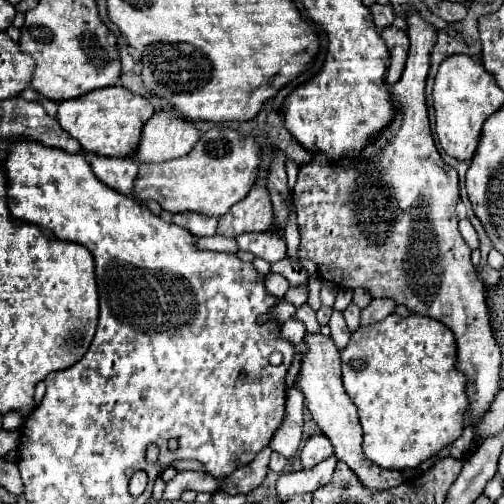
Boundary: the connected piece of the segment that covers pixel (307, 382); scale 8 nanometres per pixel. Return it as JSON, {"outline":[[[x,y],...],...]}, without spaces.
{"outline":[[[309,332],[305,334],[303,340],[305,340],[305,346],[309,350],[305,354],[305,360],[303,360],[303,366],[301,366],[301,372],[299,372],[295,386],[303,392],[305,402],[309,406],[309,412],[313,414],[313,418],[319,424],[323,434],[309,436],[309,440],[305,442],[305,446],[301,450],[301,466],[303,468],[315,466],[317,462],[331,456],[333,448],[335,448],[335,456],[341,462],[345,462],[357,474],[357,478],[359,478],[359,482],[363,482],[363,486],[367,486],[371,490],[389,490],[389,488],[395,488],[401,482],[405,482],[405,476],[401,472],[379,468],[371,460],[365,458],[365,454],[361,450],[363,434],[361,434],[361,426],[359,426],[359,418],[357,418],[357,406],[351,402],[351,398],[347,396],[347,392],[343,388],[343,382],[341,382],[341,352],[335,346],[335,342],[331,342],[329,336],[309,334]]]}

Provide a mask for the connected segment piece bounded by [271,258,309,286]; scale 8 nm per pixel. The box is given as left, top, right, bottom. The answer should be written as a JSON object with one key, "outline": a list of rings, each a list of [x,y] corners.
{"outline":[[[285,258],[285,260],[277,262],[277,264],[273,264],[273,266],[271,266],[271,272],[277,272],[277,274],[285,276],[291,286],[307,286],[307,280],[309,280],[309,276],[307,276],[307,272],[301,268],[301,264],[299,264],[299,262],[291,262],[289,258]]]}

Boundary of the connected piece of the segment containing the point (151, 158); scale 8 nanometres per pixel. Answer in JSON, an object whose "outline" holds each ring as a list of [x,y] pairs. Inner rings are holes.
{"outline":[[[161,110],[145,124],[135,162],[167,162],[185,156],[199,140],[199,130],[179,114]]]}

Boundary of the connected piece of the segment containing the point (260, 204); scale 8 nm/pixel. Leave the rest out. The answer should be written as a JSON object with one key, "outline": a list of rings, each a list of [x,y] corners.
{"outline":[[[257,182],[253,190],[237,202],[225,216],[219,218],[217,234],[237,238],[245,232],[267,232],[273,224],[273,210],[269,190],[263,182]]]}

